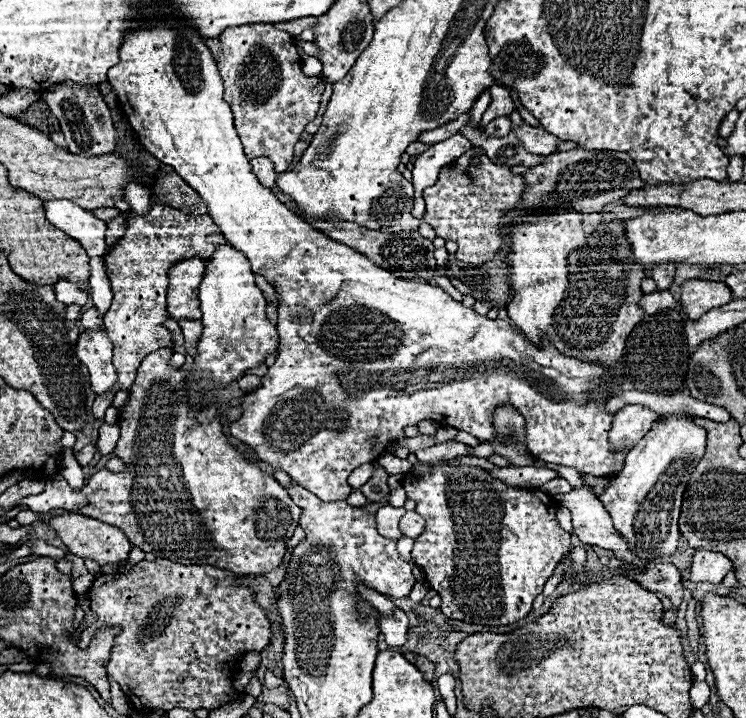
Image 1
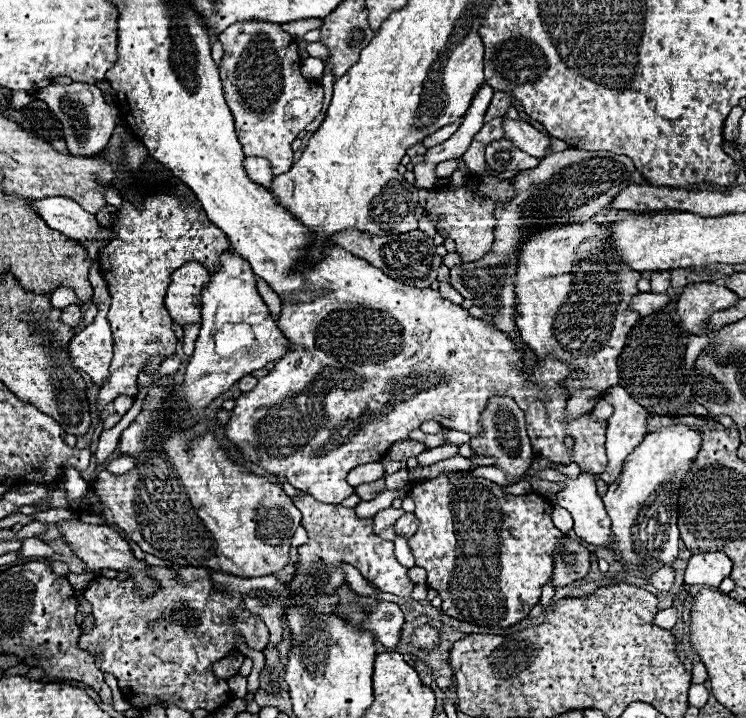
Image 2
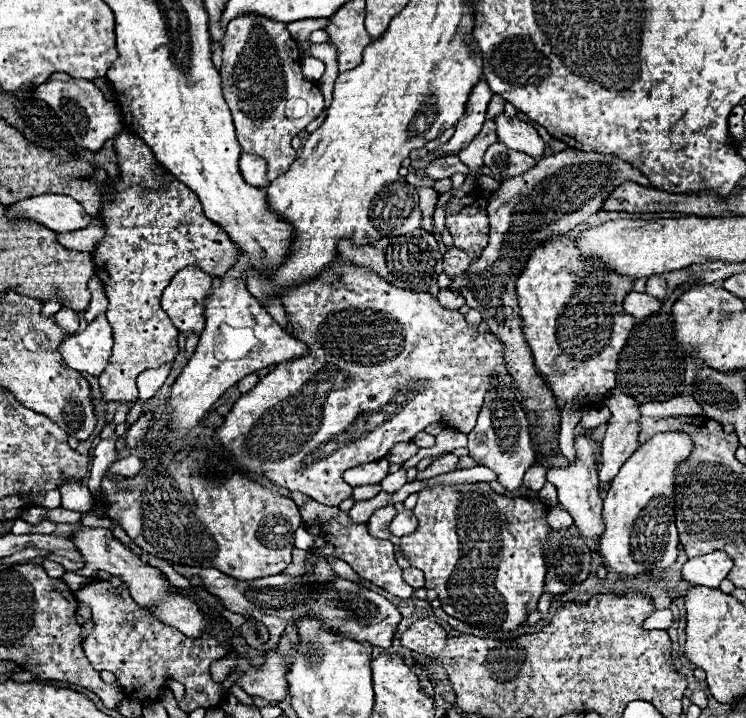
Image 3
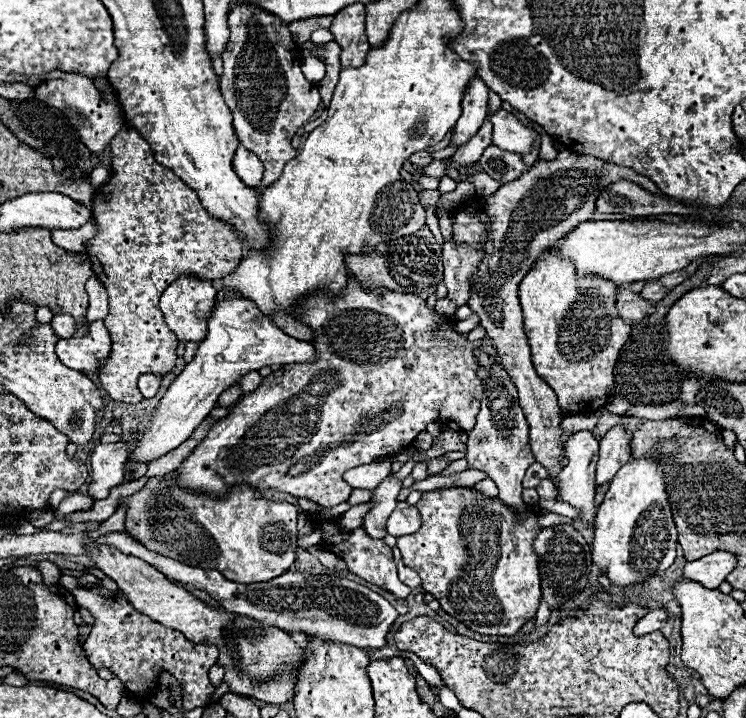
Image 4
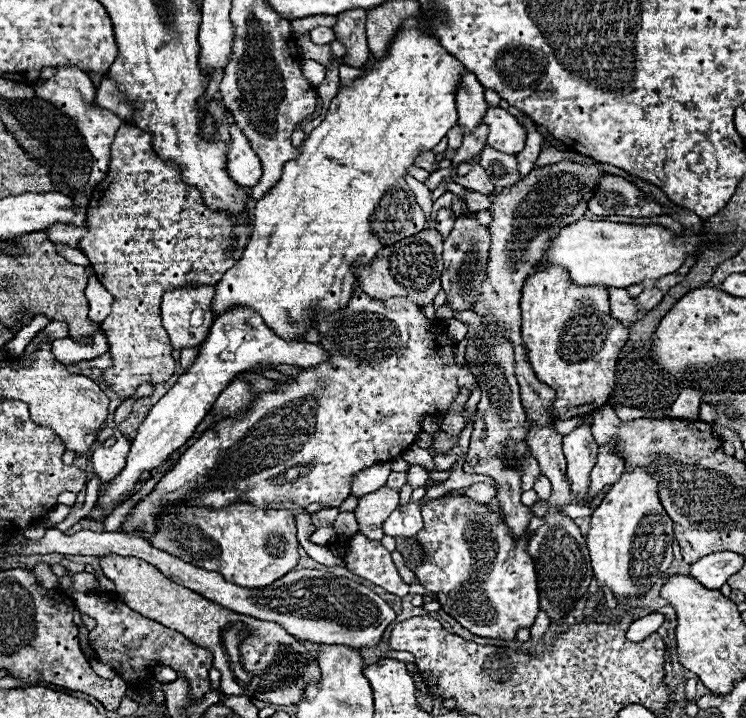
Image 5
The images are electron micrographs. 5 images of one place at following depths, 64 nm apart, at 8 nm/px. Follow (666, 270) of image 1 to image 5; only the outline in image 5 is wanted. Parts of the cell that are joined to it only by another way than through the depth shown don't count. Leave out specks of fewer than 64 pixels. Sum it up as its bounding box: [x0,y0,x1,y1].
[636,288,664,310]

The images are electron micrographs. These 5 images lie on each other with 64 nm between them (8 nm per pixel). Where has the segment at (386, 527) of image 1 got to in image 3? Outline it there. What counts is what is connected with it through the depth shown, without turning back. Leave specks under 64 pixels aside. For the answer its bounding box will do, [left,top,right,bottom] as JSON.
[368,504,396,538]

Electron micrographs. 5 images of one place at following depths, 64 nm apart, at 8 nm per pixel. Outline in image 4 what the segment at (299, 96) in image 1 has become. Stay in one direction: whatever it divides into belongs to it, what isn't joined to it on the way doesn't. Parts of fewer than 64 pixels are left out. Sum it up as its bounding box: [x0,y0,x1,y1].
[220,4,322,190]

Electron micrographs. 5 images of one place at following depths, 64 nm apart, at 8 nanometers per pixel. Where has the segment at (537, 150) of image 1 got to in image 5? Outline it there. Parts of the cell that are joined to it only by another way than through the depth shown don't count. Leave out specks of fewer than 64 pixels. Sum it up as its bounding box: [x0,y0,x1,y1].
[484,108,526,154]

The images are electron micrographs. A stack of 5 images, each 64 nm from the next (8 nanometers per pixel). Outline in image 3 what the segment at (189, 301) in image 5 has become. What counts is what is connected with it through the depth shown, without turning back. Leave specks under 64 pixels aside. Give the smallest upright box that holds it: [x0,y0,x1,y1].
[162,266,212,334]

